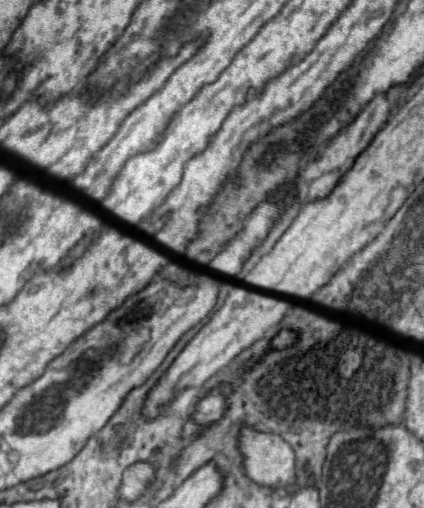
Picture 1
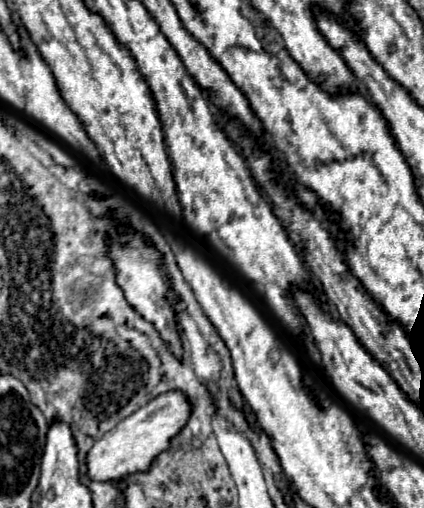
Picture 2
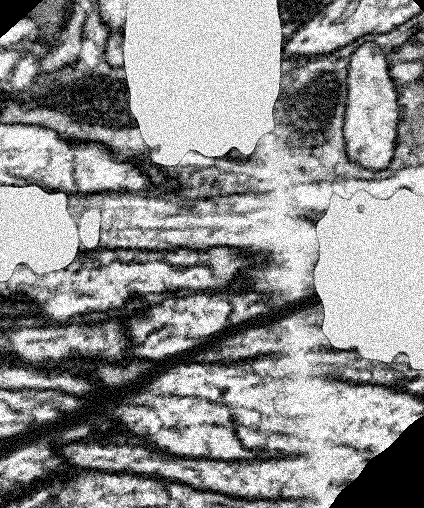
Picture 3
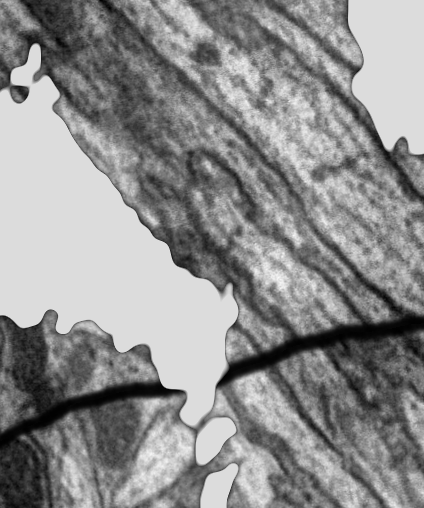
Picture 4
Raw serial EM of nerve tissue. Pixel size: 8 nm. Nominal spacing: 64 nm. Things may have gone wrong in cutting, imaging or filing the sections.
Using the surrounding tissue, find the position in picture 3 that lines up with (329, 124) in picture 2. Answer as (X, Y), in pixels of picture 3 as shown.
(181, 408)

